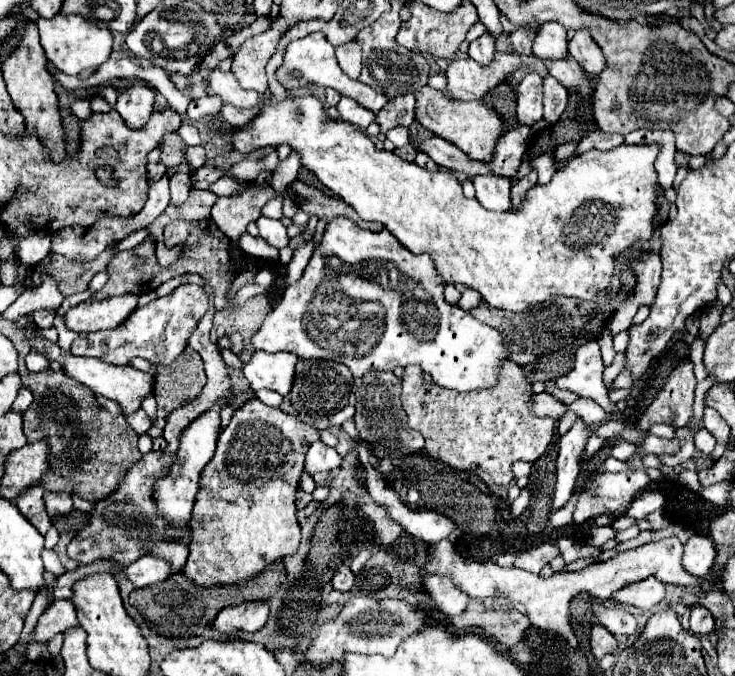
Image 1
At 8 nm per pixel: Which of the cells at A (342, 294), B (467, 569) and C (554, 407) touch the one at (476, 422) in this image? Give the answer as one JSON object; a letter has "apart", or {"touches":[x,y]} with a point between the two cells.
{"A":{"touches":[476,388]},"B":"apart","C":{"touches":[537,415]}}

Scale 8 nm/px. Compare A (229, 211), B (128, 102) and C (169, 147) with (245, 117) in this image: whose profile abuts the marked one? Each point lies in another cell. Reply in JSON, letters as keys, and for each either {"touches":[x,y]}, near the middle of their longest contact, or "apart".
{"A":"apart","B":"apart","C":"apart"}

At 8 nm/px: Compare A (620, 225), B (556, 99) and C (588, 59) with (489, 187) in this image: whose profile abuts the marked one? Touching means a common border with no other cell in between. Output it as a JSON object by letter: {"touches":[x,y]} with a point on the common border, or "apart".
{"A":{"touches":[489,209]},"B":"apart","C":"apart"}

